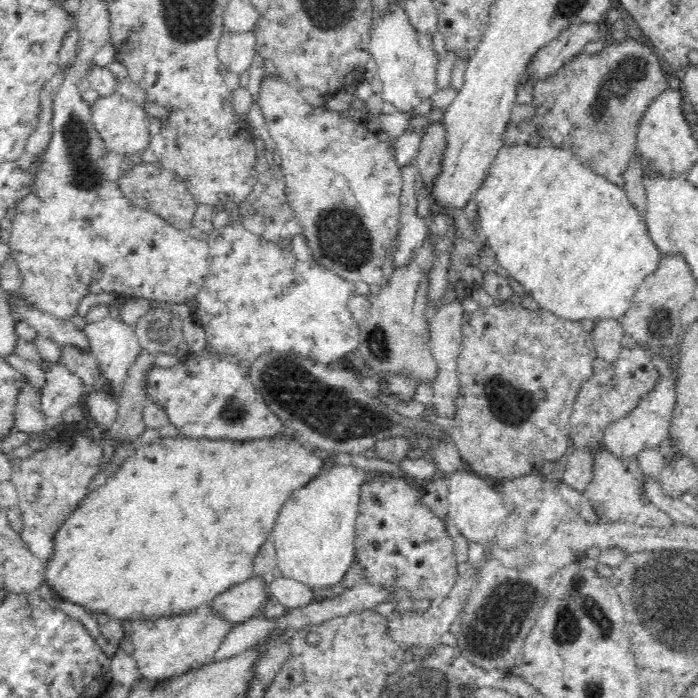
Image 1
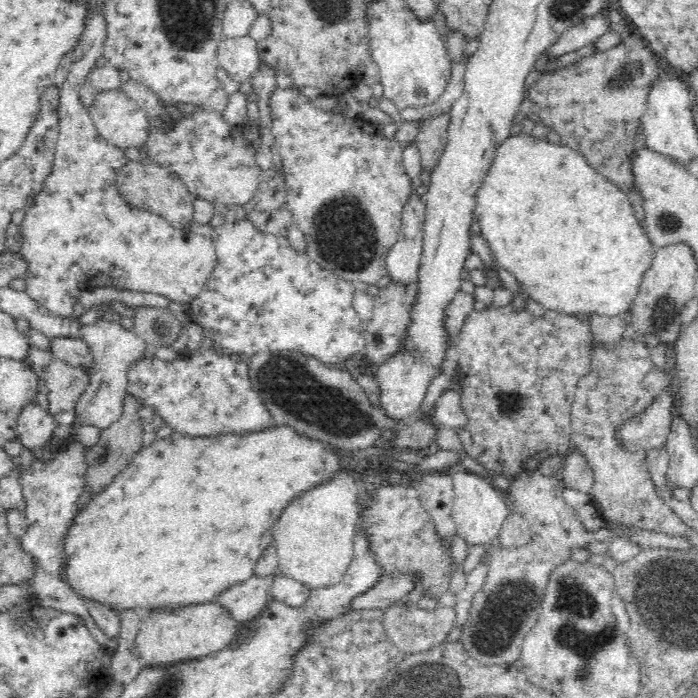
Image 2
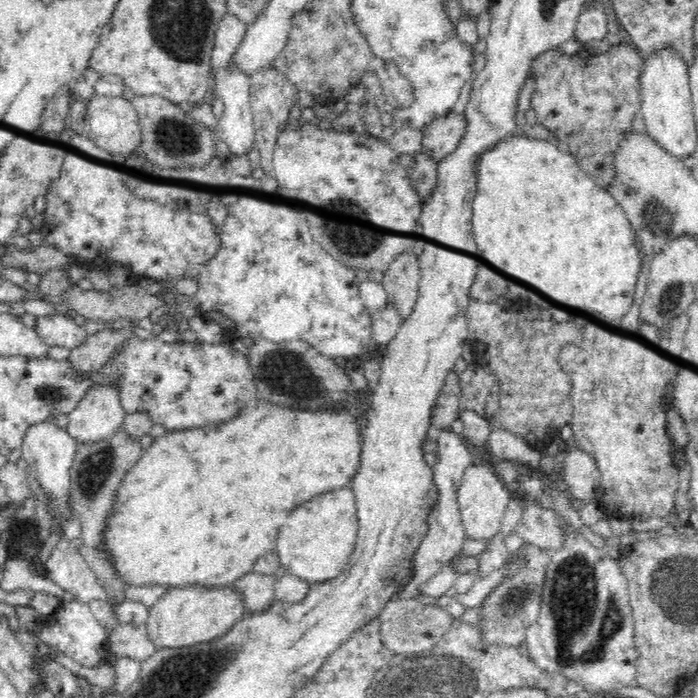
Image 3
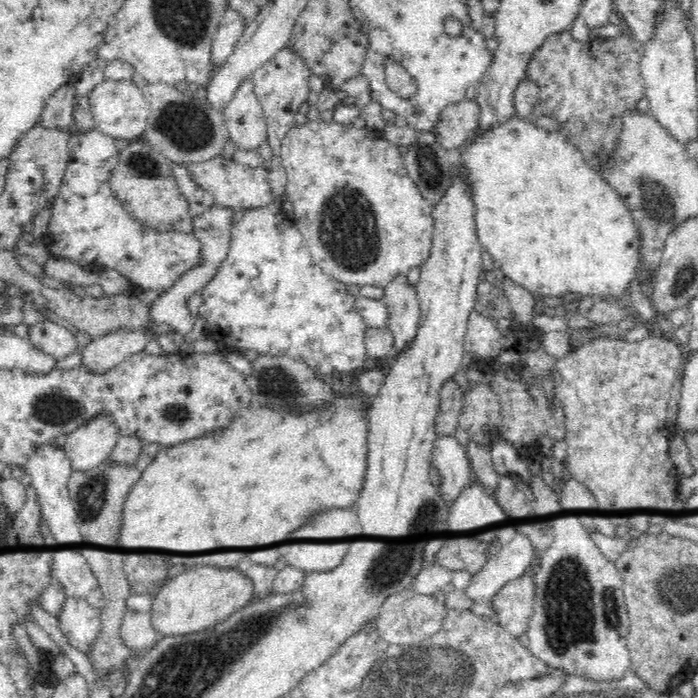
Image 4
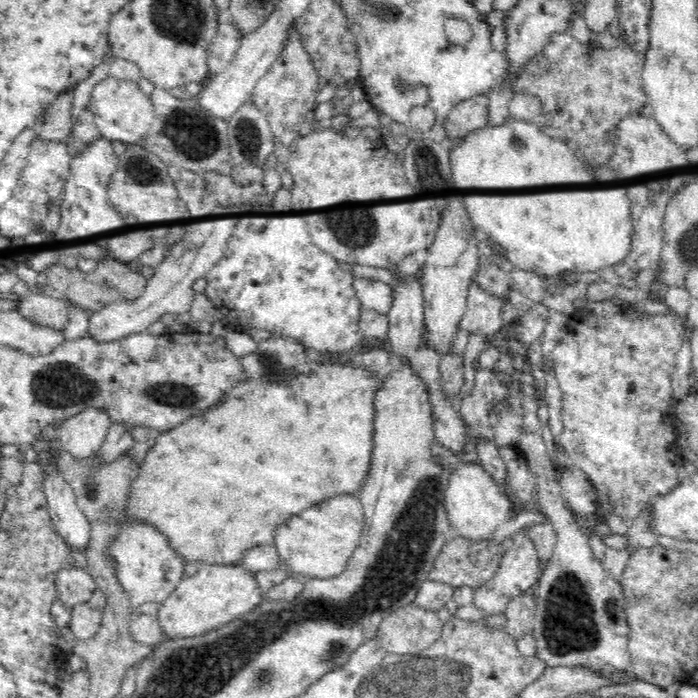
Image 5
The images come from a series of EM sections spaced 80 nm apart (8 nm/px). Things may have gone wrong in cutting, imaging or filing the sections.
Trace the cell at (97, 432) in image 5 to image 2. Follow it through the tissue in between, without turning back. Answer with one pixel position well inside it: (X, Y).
(115, 347)

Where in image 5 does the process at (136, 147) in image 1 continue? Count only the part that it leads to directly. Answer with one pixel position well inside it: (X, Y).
(123, 111)

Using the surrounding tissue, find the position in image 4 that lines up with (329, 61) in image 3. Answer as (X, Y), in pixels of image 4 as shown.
(333, 53)

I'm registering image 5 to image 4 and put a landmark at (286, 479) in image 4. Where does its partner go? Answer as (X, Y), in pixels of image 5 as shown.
(285, 460)

